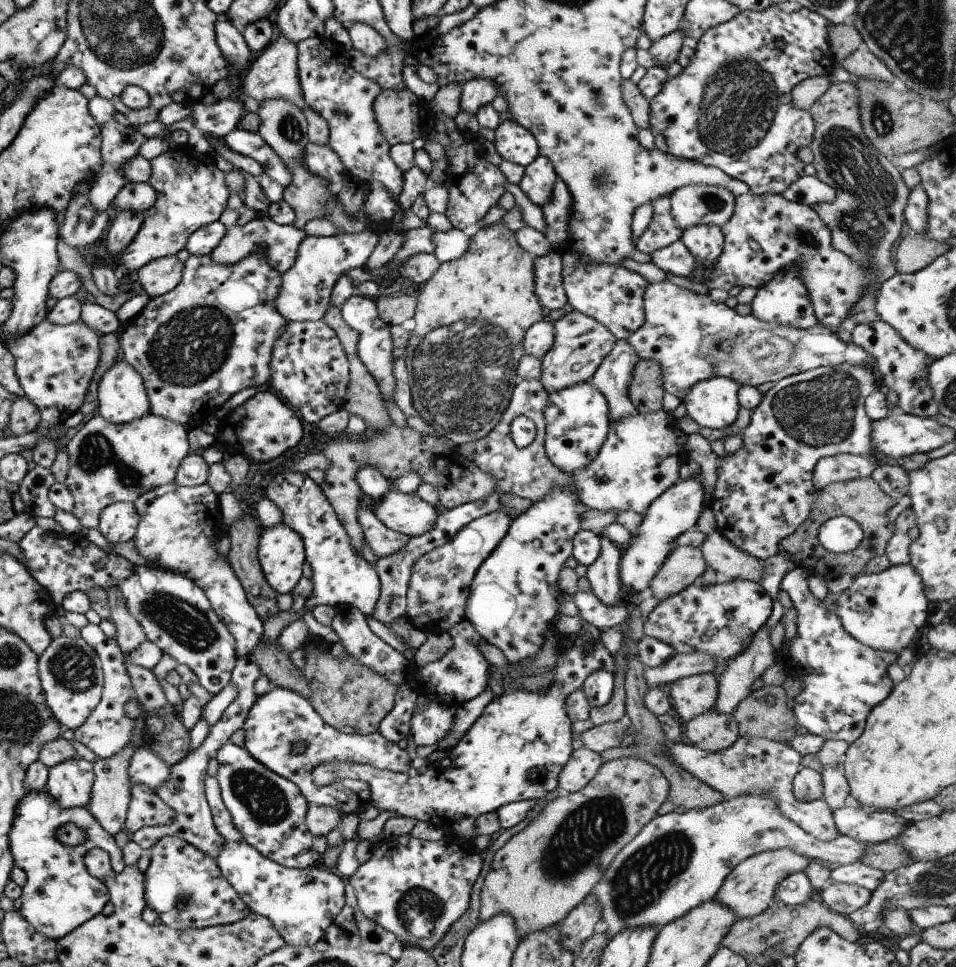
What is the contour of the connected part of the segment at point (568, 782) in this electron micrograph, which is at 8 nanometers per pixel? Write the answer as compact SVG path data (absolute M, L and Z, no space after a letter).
M577 745L563 771L559 774L558 785L570 793L579 791L596 776L602 765L600 753Z

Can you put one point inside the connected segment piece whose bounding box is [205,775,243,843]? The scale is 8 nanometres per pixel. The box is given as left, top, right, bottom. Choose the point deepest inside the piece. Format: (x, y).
(222, 819)

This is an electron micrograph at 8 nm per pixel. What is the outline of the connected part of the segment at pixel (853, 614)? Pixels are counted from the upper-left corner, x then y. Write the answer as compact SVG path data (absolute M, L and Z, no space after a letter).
M891 565L879 573L862 573L853 580L853 583L844 592L833 596L838 602L836 614L840 617L843 627L857 641L876 650L897 655L906 649L913 650L918 636L918 630L927 624L928 600L924 594L924 585L920 575L908 565Z

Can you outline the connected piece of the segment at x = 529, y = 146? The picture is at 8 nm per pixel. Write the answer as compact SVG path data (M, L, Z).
M513 119L500 123L493 142L503 160L516 165L527 167L540 155L534 135Z

